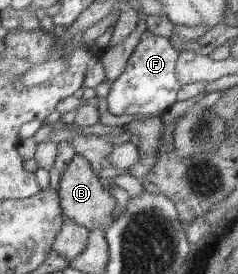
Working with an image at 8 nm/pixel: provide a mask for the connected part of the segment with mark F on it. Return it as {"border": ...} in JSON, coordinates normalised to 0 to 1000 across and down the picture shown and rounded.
{"border":[[[613,109],[563,179],[546,241],[475,303],[450,354],[458,412],[492,427],[571,420],[609,427],[576,434],[618,434],[702,409],[748,369],[752,332],[790,328],[790,314],[773,314],[739,274],[752,197],[756,186],[718,168],[714,139],[660,131]]]}

